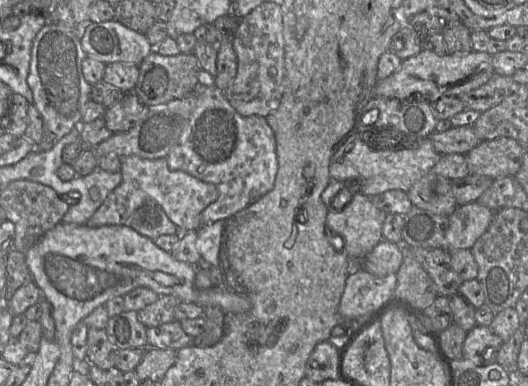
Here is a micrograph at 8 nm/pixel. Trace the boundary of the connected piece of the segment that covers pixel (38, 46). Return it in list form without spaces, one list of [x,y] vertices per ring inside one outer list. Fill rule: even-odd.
[[[46,23],[37,33],[31,49],[27,83],[33,94],[33,104],[42,116],[44,134],[41,142],[33,145],[31,152],[50,150],[63,136],[82,123],[92,87],[82,73],[82,62],[86,56],[79,35],[70,27]]]

